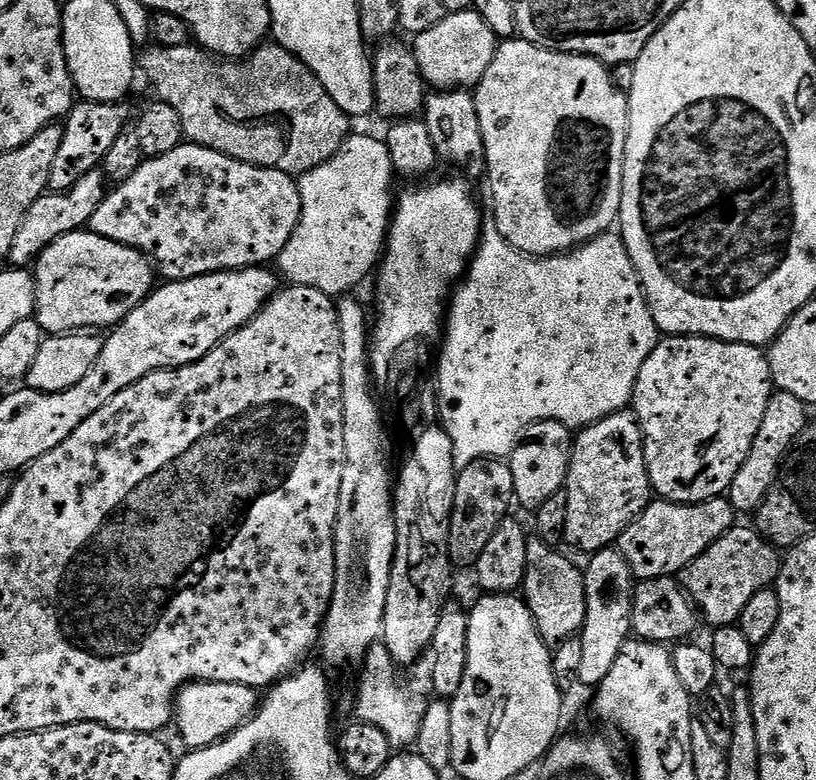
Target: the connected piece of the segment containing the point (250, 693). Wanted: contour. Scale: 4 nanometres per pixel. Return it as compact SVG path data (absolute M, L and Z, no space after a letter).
M206 682L185 684L174 701L174 728L180 731L185 749L195 750L216 744L233 730L245 724L258 707L257 689L230 682Z

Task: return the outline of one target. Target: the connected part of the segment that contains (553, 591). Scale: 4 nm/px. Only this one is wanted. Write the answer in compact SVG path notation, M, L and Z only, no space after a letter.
M539 538L528 541L522 599L530 610L537 634L549 646L560 644L572 636L579 636L584 628L586 622L584 574L570 566L549 541Z

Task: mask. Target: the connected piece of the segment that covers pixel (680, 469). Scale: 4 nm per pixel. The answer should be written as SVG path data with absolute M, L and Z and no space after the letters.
M668 336L661 339L660 345L653 350L650 358L642 366L638 374L638 382L634 386L631 407L636 420L640 423L640 432L644 435L644 457L646 470L652 483L652 491L661 500L669 500L675 504L701 504L713 500L716 496L727 493L730 482L734 482L734 474L746 462L750 454L750 446L754 446L754 438L758 435L758 426L762 426L762 418L766 418L766 406L770 406L770 398L774 391L768 357L763 347L755 348L749 344L735 344L725 340L711 340L709 336Z

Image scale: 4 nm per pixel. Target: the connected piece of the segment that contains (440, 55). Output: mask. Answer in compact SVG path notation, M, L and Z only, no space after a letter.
M469 10L445 15L438 26L426 30L426 34L415 36L410 47L416 55L425 85L436 90L472 90L480 83L486 70L490 70L498 38L475 10Z

